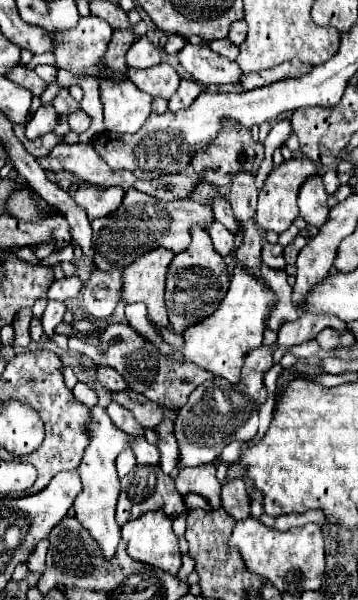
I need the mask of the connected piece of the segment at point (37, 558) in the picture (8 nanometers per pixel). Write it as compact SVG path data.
M43 541L37 543L35 551L31 553L31 557L27 561L29 571L33 571L33 573L43 573L45 571L45 553L47 553L47 547L49 547L49 543L43 543Z

